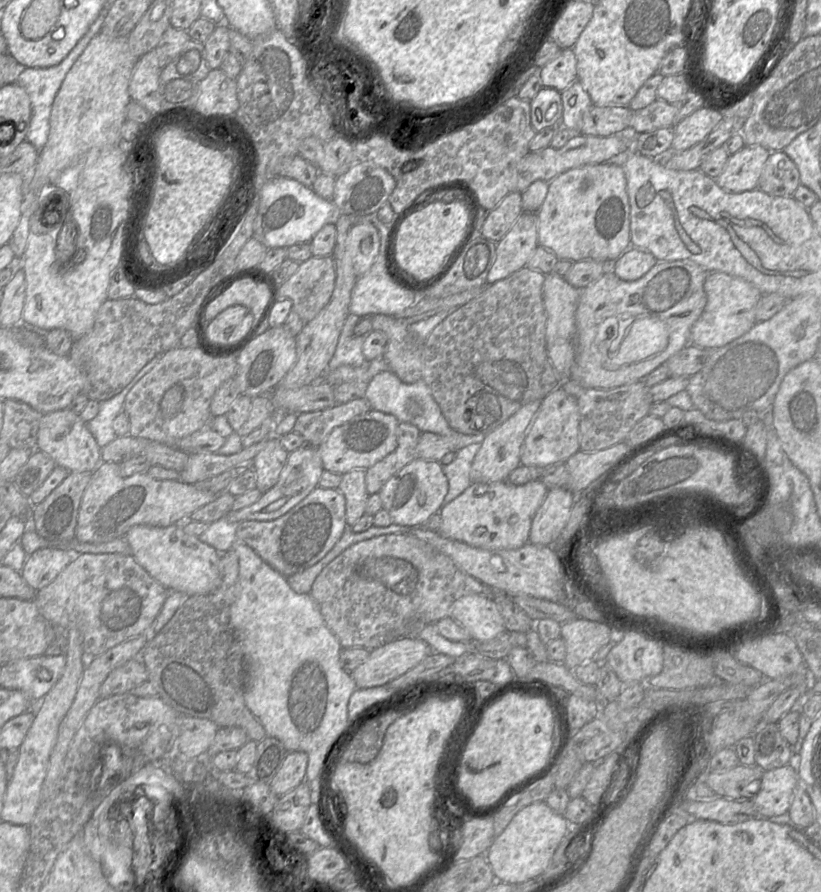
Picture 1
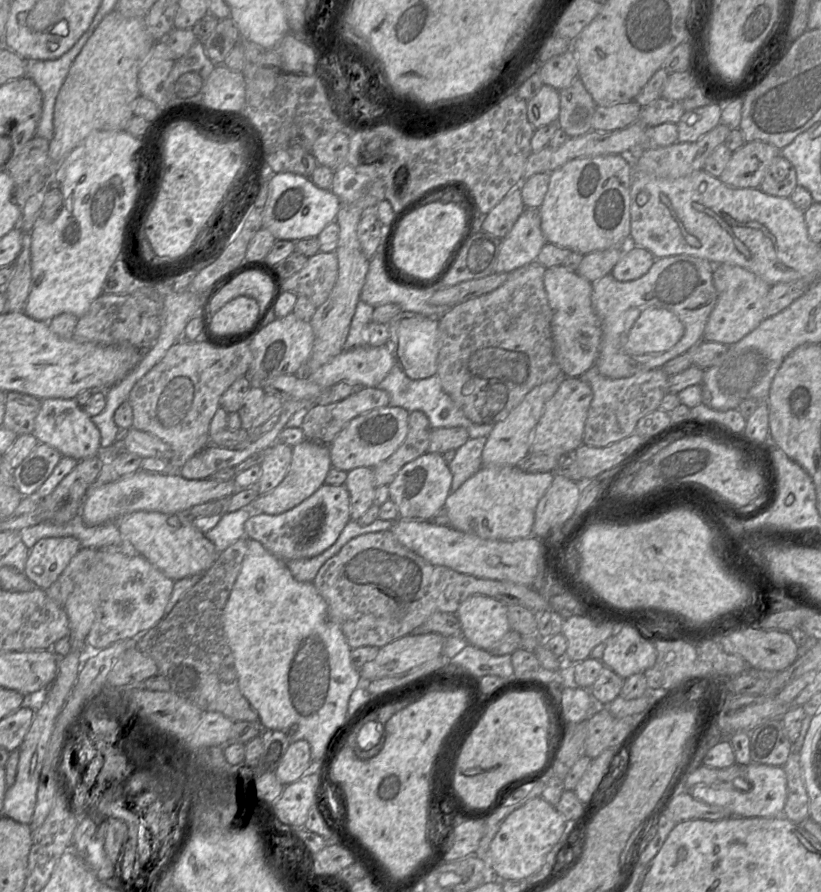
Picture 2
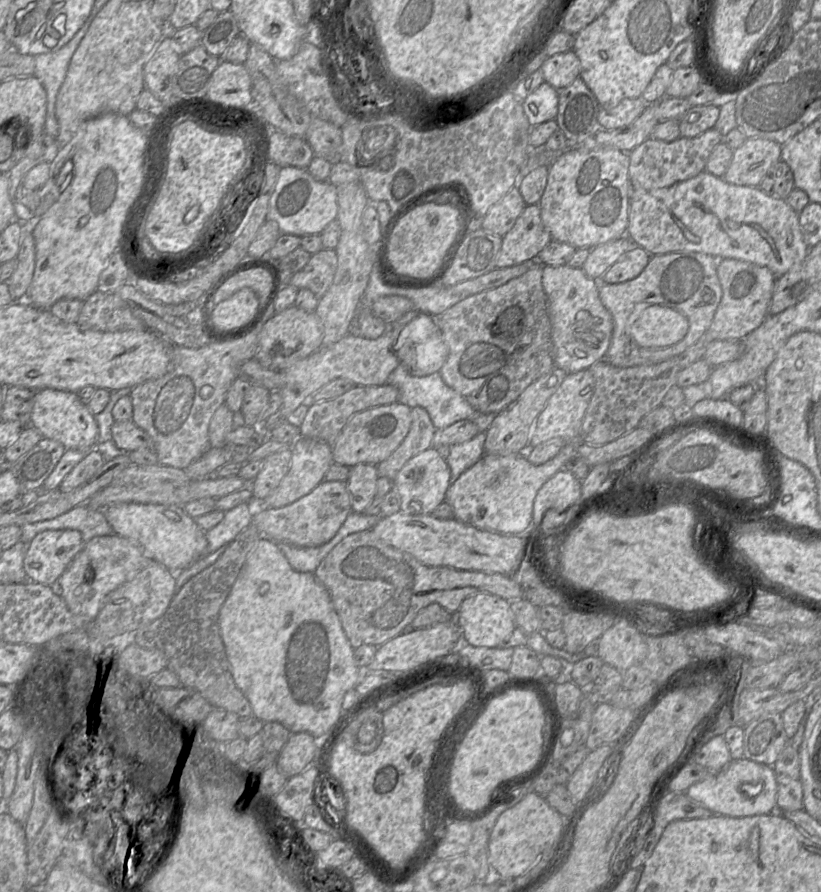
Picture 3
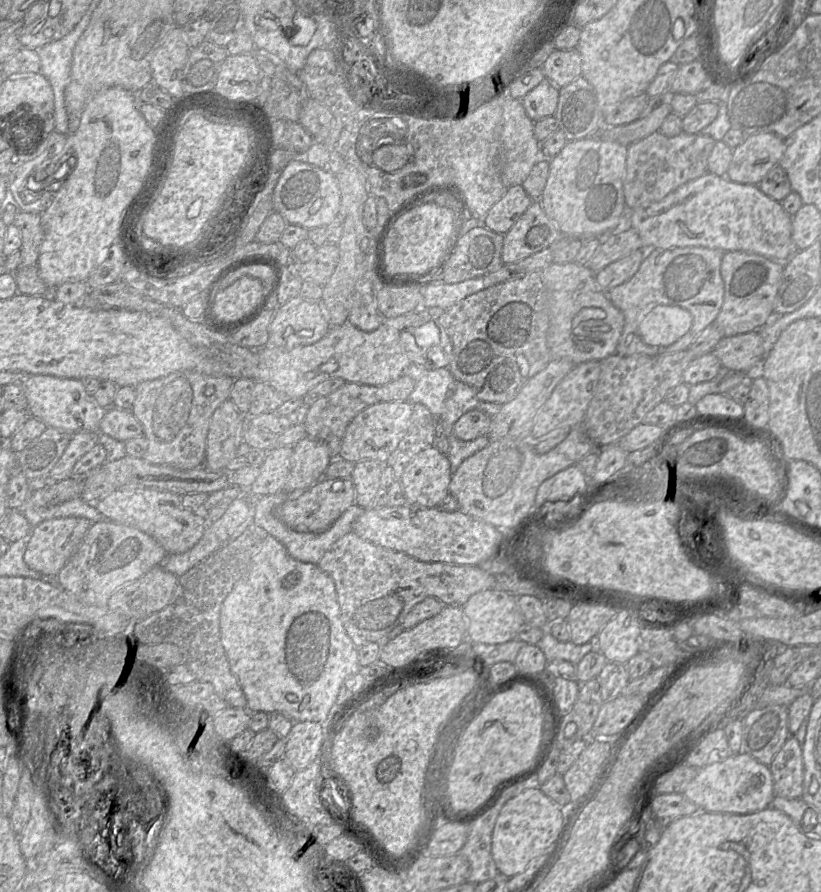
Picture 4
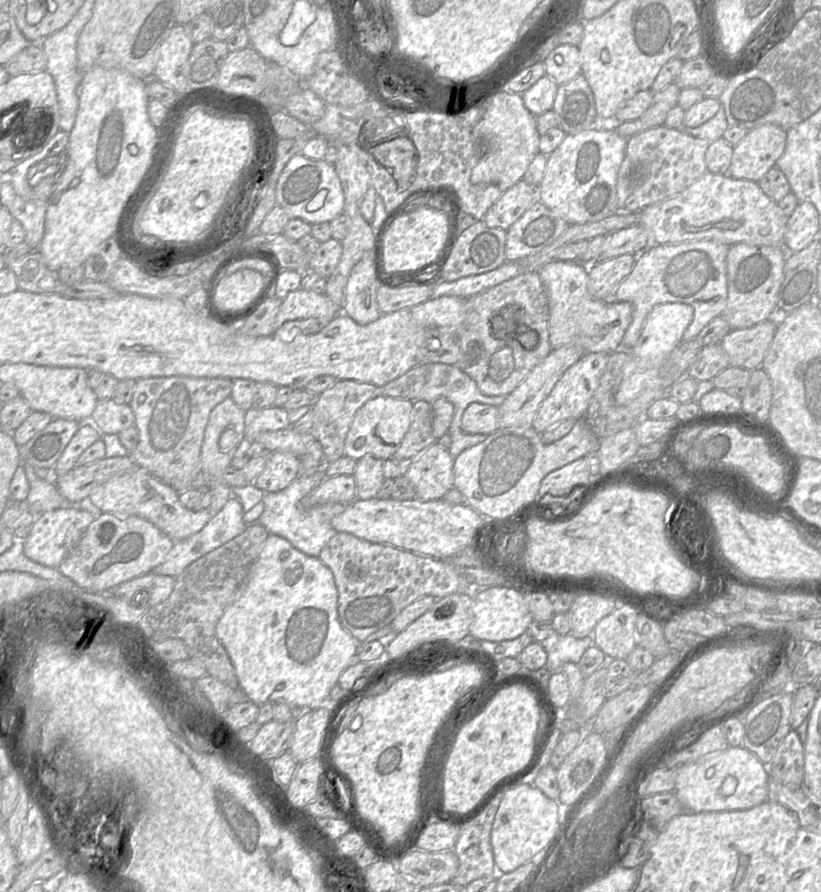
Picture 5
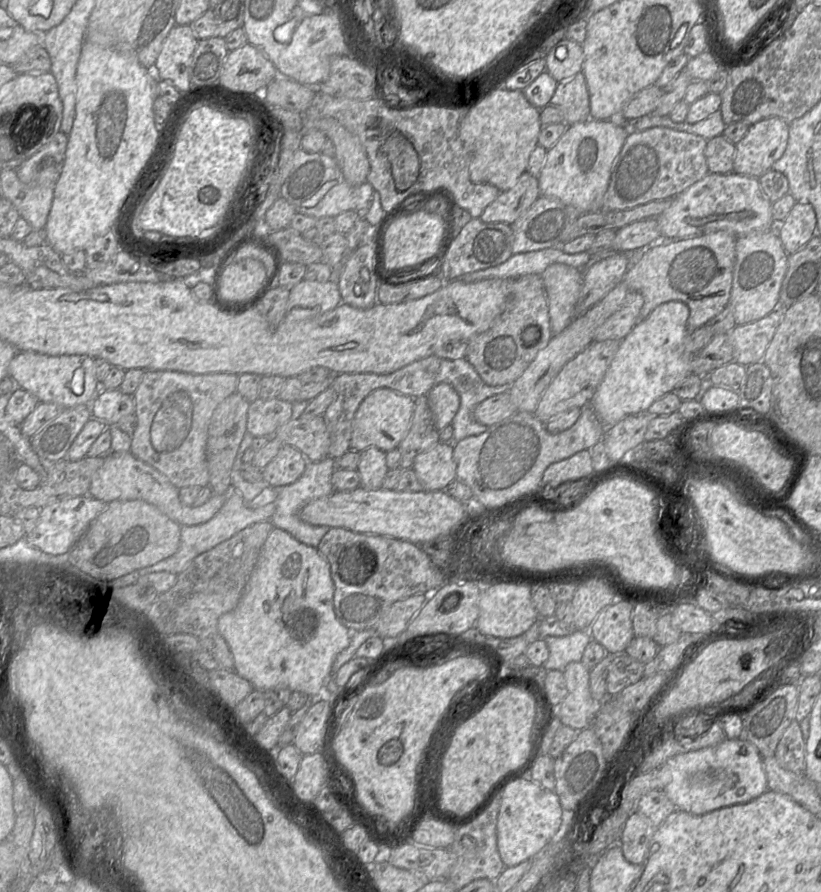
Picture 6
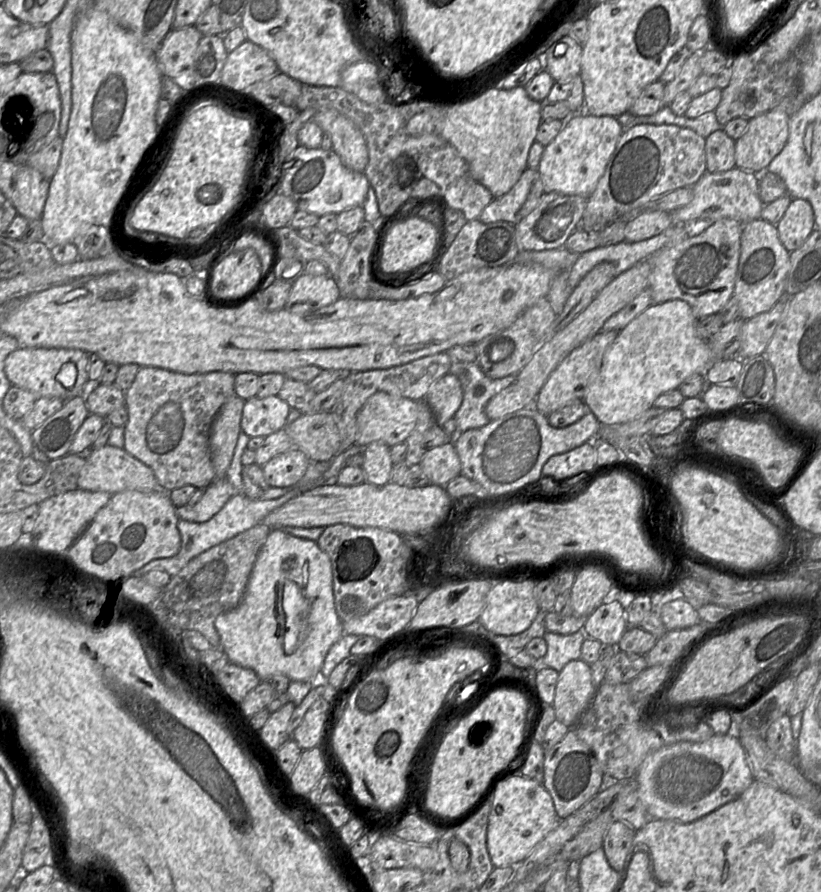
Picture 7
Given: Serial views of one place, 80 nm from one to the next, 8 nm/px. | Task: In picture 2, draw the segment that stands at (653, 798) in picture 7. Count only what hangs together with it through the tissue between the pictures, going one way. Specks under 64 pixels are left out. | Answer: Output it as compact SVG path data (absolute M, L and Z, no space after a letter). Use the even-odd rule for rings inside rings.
M750 763L744 767L744 780L749 784L749 789L740 790L733 788L714 788L707 785L696 785L690 789L692 797L710 805L717 805L728 809L733 816L738 817L781 817L787 799L787 777L781 766Z

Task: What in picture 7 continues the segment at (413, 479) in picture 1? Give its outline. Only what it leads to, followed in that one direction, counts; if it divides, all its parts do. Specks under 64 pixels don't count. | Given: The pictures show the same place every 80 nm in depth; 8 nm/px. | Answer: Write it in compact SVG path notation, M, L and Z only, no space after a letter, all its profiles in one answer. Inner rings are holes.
M452 442L431 448L419 465L429 484L445 486L461 473L461 463Z

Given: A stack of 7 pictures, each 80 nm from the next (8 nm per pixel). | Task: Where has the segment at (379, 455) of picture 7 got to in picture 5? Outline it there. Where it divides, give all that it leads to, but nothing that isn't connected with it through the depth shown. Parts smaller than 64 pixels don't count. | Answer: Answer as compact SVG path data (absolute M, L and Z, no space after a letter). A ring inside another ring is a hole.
M372 455L361 457L352 474L356 484L356 498L368 500L377 496L383 481L383 460Z

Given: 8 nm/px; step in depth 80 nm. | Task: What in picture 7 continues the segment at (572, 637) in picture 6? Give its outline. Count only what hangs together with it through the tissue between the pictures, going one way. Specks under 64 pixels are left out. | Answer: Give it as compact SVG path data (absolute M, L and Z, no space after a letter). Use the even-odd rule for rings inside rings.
M583 630L568 635L546 631L543 638L547 644L547 652L538 663L541 667L560 672L568 662L581 658L581 647L586 635Z

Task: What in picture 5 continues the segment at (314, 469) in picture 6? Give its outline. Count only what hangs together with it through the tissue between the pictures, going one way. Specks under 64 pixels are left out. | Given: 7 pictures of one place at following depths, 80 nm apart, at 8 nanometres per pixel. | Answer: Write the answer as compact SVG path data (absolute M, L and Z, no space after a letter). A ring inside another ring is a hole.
M322 467L311 475L299 475L283 490L265 493L262 498L264 510L258 519L258 523L264 526L269 534L285 538L302 553L318 557L323 546L337 533L331 525L331 520L343 512L347 506L347 504L332 503L309 510L300 508L300 501L325 478Z

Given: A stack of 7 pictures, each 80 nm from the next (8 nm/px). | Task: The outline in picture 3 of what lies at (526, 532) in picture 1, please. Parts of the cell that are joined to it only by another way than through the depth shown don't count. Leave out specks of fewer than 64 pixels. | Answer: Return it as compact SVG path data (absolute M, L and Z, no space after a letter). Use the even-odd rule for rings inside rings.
M566 442L556 456L547 462L534 465L524 453L509 455L485 454L452 483L446 492L445 501L451 505L454 518L480 530L506 535L532 533L533 504L541 486L567 461L577 456L577 442Z

